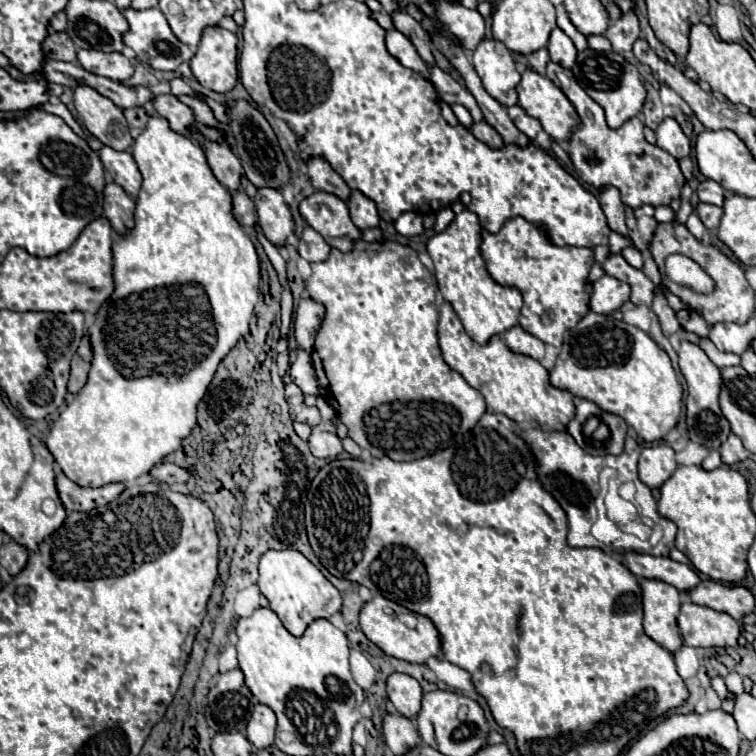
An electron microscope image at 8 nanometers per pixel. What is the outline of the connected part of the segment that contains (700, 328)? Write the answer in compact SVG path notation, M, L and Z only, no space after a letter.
M691 311L688 320L682 322L682 328L684 328L686 332L698 334L698 336L702 338L706 338L709 332L709 328L704 318L695 311Z

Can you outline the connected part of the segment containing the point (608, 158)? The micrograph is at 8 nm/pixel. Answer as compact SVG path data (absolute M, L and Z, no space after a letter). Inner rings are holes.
M548 62L546 76L568 96L568 100L574 104L576 112L582 118L582 128L578 128L568 142L570 160L580 172L582 180L586 180L598 190L604 186L616 186L622 194L622 202L630 208L638 208L642 204L662 206L670 204L672 198L680 198L680 190L686 184L686 178L680 172L678 160L644 138L644 124L640 118L630 118L624 126L612 130L604 120L604 110L580 88L568 68L560 68L558 64ZM560 74L568 76L568 88L564 88Z

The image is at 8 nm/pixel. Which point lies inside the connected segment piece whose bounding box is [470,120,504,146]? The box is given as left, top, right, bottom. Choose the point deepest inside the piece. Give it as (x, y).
(483, 130)

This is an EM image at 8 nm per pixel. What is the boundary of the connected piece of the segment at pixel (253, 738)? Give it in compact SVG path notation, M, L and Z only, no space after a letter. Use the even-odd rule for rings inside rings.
M258 704L250 722L248 722L246 738L258 750L264 750L274 744L274 732L276 732L276 714L268 706Z

